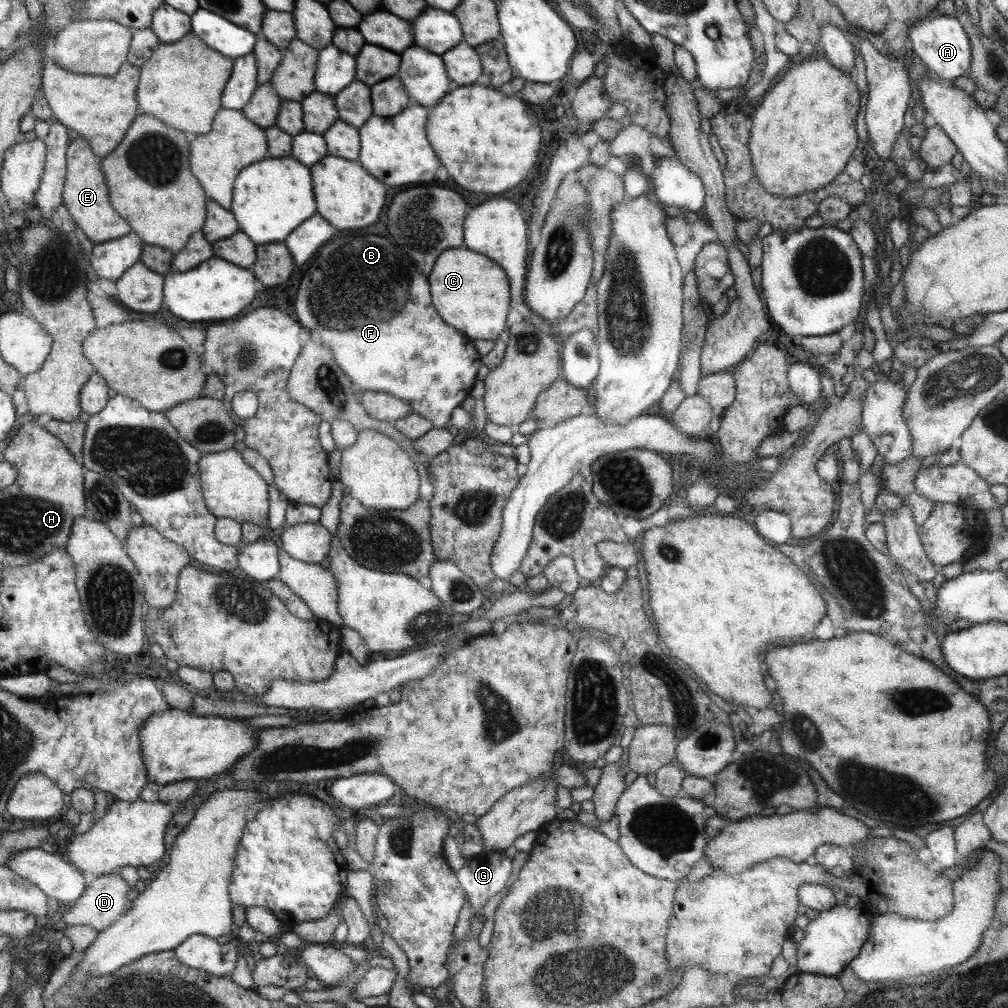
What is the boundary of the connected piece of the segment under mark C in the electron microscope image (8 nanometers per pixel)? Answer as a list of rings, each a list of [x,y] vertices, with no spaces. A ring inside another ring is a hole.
[[[449,248],[437,260],[429,284],[433,284],[433,304],[441,312],[441,320],[449,320],[453,328],[464,332],[469,338],[494,342],[503,332],[505,314],[509,310],[509,284],[495,262],[481,253],[465,248]]]

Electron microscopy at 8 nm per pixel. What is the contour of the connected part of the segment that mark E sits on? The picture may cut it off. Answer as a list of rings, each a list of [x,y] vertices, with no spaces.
[[[79,136],[70,143],[68,150],[68,175],[64,190],[64,203],[72,217],[85,232],[92,244],[109,242],[127,235],[129,226],[125,217],[112,205],[108,176],[102,165],[103,158],[98,157],[92,144],[85,137]]]

